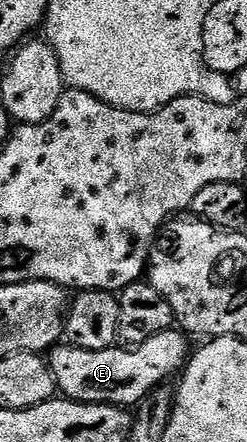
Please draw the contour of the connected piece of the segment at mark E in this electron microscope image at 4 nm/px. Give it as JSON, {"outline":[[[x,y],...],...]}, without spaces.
{"outline":[[[172,327],[161,331],[161,335],[153,335],[153,339],[149,339],[144,345],[134,347],[112,347],[101,351],[85,351],[78,349],[76,345],[60,343],[49,353],[51,374],[55,377],[58,392],[68,401],[83,401],[86,405],[134,407],[156,385],[162,385],[171,379],[167,377],[173,376],[172,378],[174,378],[186,366],[189,360],[189,348],[187,349],[186,340],[188,341],[188,338],[178,328]]]}

